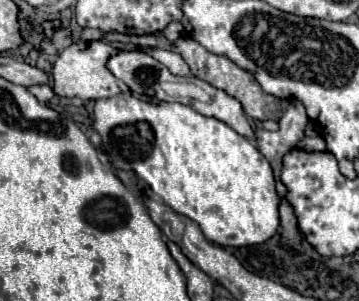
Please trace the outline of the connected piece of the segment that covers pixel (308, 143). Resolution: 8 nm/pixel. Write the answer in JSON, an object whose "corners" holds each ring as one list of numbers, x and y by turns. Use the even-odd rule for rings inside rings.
{"corners":[[306,136,298,142,298,146,302,150,308,150,308,152,324,152,326,150,326,142,320,136]]}

